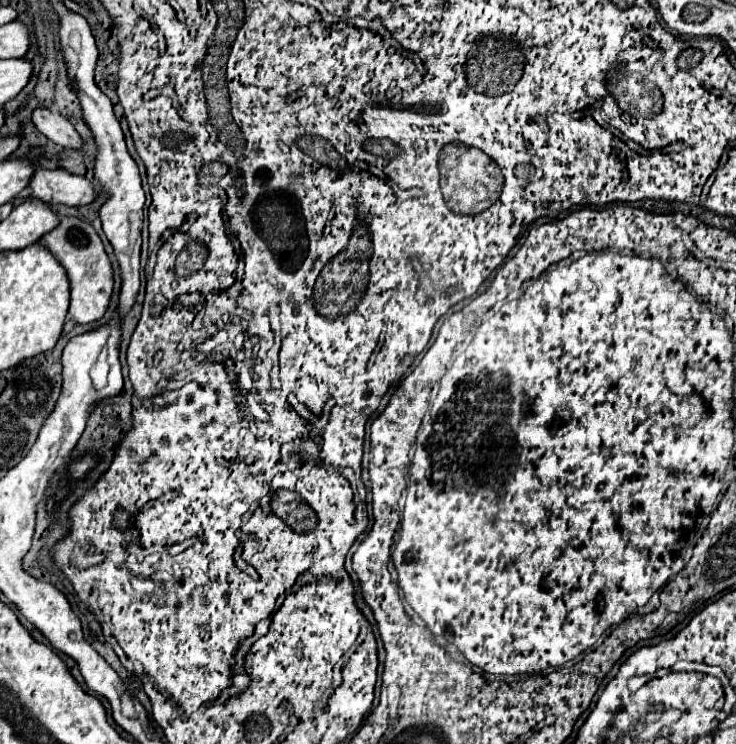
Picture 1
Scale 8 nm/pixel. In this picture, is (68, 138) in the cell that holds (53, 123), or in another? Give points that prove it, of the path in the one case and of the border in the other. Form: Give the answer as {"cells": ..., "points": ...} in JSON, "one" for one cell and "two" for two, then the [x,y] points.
{"cells":"one","points":[[56,135]]}

